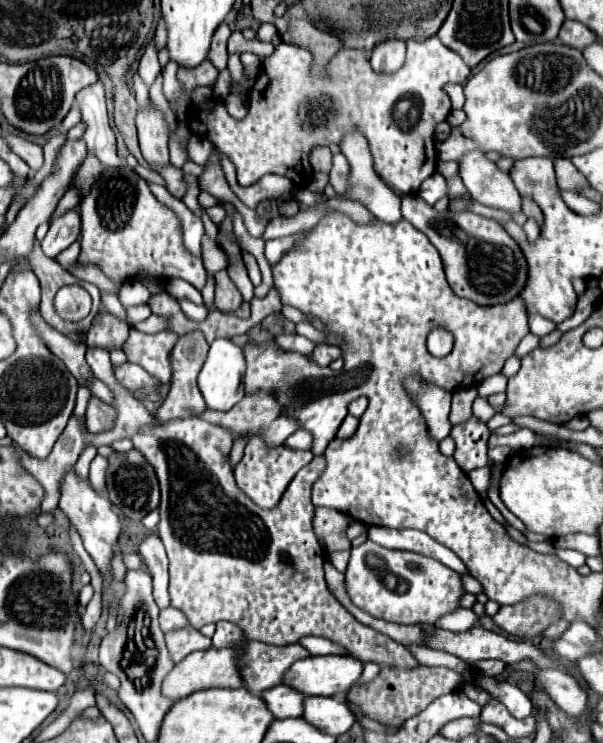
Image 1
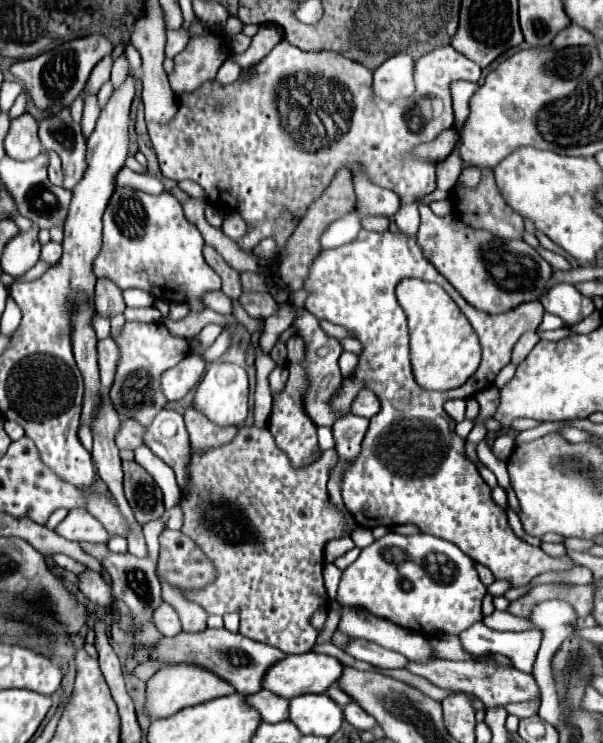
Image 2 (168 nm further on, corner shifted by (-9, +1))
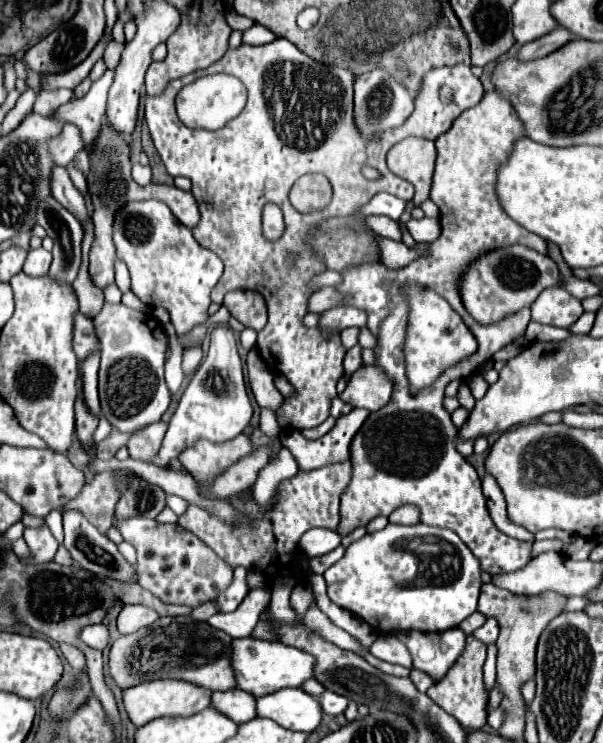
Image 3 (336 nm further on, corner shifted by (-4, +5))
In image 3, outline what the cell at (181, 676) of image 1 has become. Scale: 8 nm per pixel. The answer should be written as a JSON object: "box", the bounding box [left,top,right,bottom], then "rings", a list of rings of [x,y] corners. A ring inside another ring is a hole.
{"box":[124,680,212,726],"rings":[[[150,680],[124,690],[124,706],[134,722],[134,726],[144,726],[146,722],[162,716],[188,716],[204,710],[212,700],[212,690],[196,686],[186,680]]]}

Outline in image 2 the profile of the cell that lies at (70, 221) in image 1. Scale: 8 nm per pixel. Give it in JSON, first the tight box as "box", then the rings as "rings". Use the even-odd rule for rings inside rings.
{"box":[41,242,63,266],"rings":[[[49,242],[49,244],[45,244],[45,246],[41,248],[41,260],[43,260],[43,262],[47,262],[49,266],[53,266],[53,264],[57,264],[57,262],[59,262],[61,252],[63,252],[61,244]]]}

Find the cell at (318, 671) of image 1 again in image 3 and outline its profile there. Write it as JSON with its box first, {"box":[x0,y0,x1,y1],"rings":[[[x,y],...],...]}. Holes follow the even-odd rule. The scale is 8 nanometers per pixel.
{"box":[232,638,316,696],"rings":[[[238,638],[236,654],[232,656],[232,668],[236,670],[238,688],[254,694],[266,696],[282,688],[298,688],[308,678],[314,676],[316,658],[298,648],[290,648],[282,642],[256,642],[256,638]]]}

